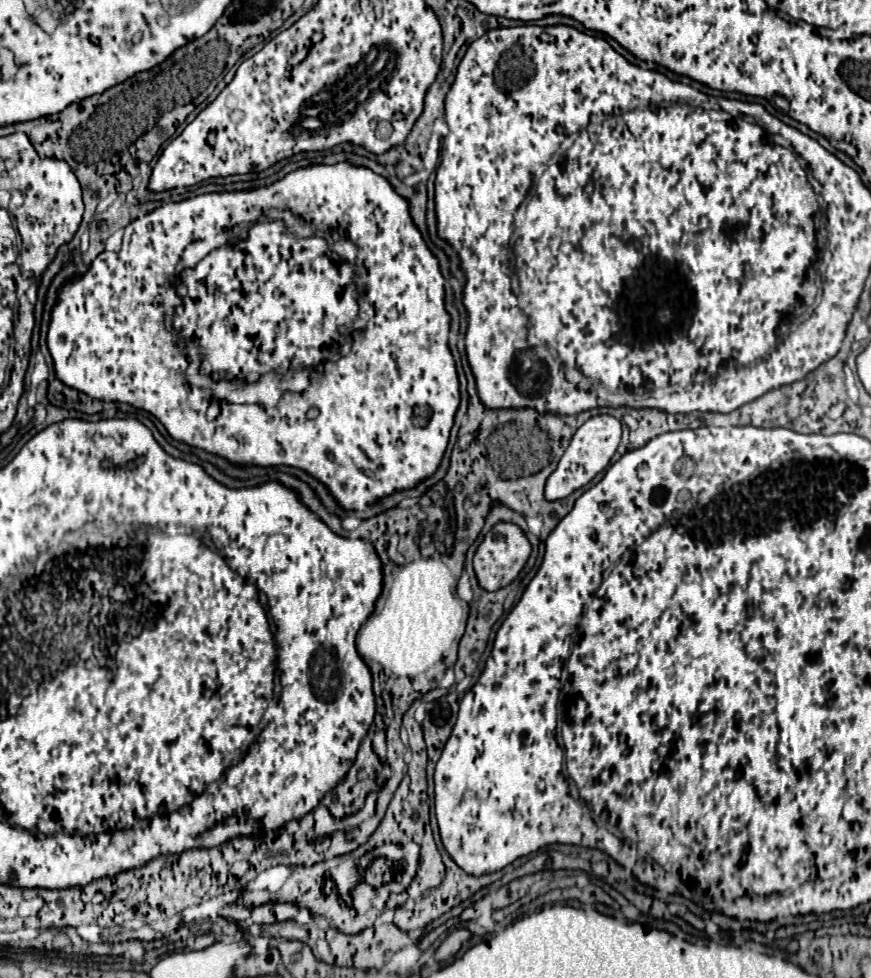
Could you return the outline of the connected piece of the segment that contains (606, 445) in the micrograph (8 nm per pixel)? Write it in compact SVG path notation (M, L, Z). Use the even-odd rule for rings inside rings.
M602 413L602 415L594 415L590 417L572 437L572 443L568 445L566 453L562 455L556 471L554 471L546 481L546 499L554 501L554 499L562 499L568 497L573 491L590 483L600 471L604 471L616 451L616 447L620 445L620 437L622 437L622 425L616 417Z

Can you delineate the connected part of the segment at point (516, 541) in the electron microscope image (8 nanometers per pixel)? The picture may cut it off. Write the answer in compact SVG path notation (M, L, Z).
M498 521L486 533L484 541L480 543L480 547L476 549L476 555L474 555L474 571L476 571L480 587L484 587L486 591L496 591L496 589L510 585L516 579L516 575L522 571L522 567L526 565L530 551L532 551L530 541L516 523Z

